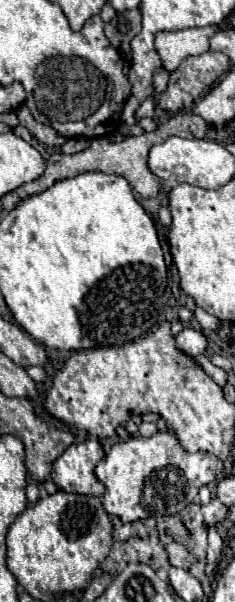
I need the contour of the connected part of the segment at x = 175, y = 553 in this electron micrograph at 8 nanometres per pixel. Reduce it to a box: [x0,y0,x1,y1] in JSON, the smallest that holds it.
[160,533,190,571]

